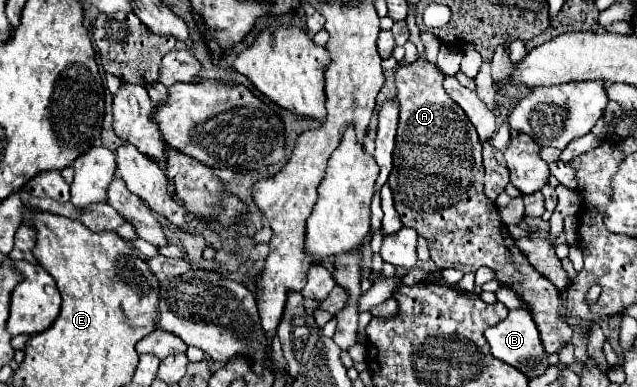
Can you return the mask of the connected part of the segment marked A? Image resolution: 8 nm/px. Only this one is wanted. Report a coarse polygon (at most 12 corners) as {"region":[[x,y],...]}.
{"region":[[424,59],[396,67],[388,185],[436,267],[492,269],[544,351],[560,291],[484,195],[480,139]]}

